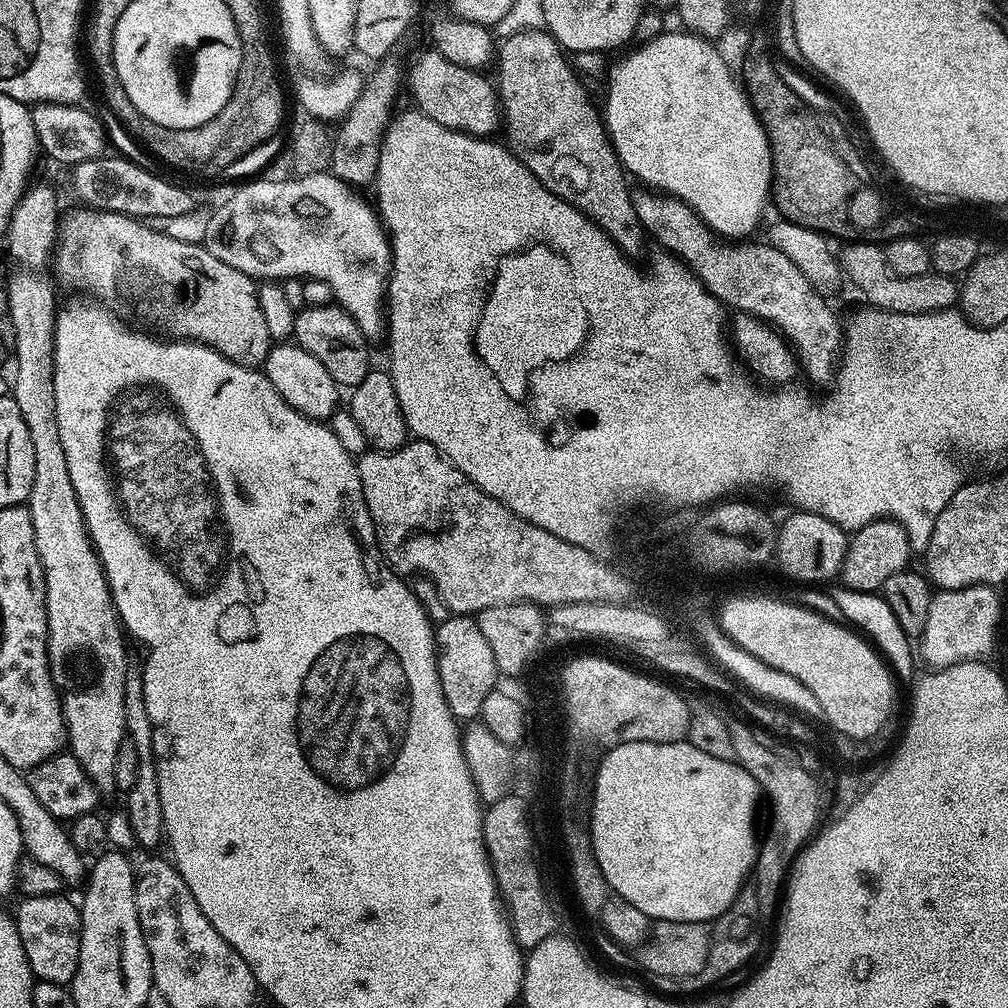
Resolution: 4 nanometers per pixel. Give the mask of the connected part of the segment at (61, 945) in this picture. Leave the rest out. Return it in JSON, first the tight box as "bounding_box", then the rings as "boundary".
{"bounding_box":[14,894,81,985],"boundary":[[[64,894],[25,896],[19,902],[14,919],[33,977],[51,984],[71,985],[79,966],[81,909],[75,903],[72,905]]]}

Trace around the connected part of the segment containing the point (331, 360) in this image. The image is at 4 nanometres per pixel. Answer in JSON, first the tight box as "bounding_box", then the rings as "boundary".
{"bounding_box":[294,303,370,389],"boundary":[[[335,303],[317,308],[305,306],[299,309],[294,322],[294,340],[302,350],[306,350],[306,354],[314,354],[314,358],[318,358],[318,362],[322,362],[326,374],[330,374],[330,378],[334,378],[334,382],[341,389],[356,388],[370,371],[369,341],[364,332],[358,330],[356,320]]]}

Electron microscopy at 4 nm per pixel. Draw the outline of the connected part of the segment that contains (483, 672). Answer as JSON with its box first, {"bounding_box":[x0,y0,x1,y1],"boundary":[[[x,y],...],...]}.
{"bounding_box":[434,614,497,722],"boundary":[[[452,614],[448,620],[437,623],[434,631],[438,678],[442,682],[446,706],[450,706],[457,721],[467,722],[480,714],[486,694],[497,691],[494,650],[490,650],[490,642],[486,642],[482,630],[478,630],[476,619],[468,614]]]}

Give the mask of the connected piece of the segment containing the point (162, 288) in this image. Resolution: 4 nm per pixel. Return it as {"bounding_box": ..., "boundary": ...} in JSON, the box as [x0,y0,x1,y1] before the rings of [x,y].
{"bounding_box":[50,206,270,366],"boundary":[[[75,206],[59,218],[54,243],[54,255],[50,268],[56,271],[57,285],[65,284],[76,292],[92,291],[104,300],[128,300],[136,303],[138,311],[148,324],[173,332],[173,337],[184,342],[207,344],[221,352],[227,360],[245,366],[263,365],[268,356],[270,341],[266,330],[266,318],[262,318],[262,306],[258,302],[258,284],[255,279],[240,273],[225,262],[220,262],[200,244],[178,242],[166,234],[149,228],[135,216],[123,216],[120,212],[101,212],[98,208]]]}

